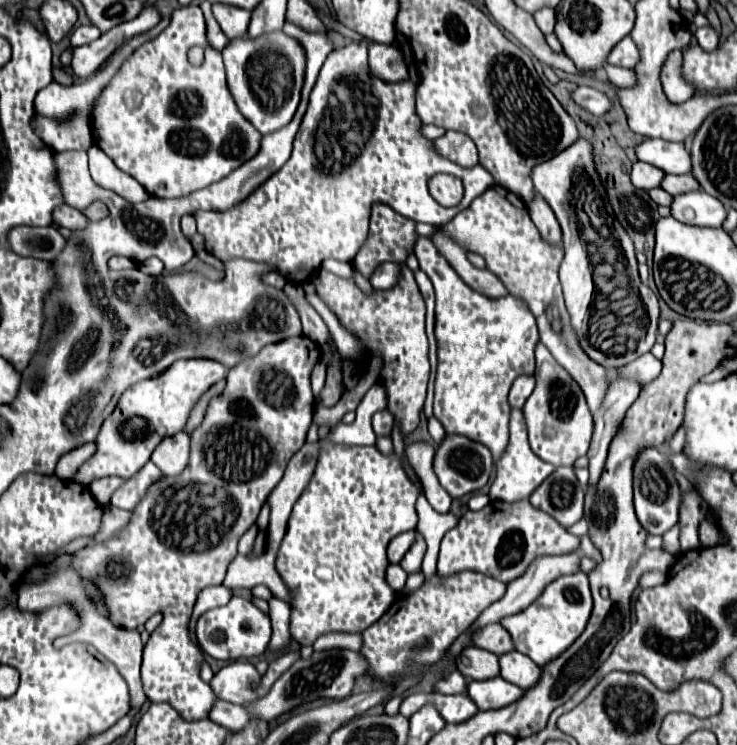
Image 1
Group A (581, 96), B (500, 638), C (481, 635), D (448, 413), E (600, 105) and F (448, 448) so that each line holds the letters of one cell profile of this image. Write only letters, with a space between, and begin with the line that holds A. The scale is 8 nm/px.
A E
B C
D
F

